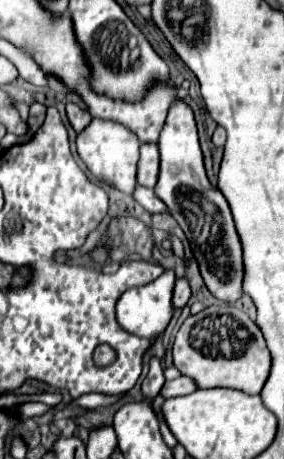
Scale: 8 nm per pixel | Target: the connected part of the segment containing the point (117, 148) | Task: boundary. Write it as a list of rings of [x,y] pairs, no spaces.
[[[91,120],[91,124],[77,134],[77,154],[89,168],[89,172],[99,178],[105,184],[115,186],[117,190],[125,194],[133,194],[133,188],[137,186],[137,160],[139,160],[139,140],[129,132],[125,126],[111,122],[111,120]]]

